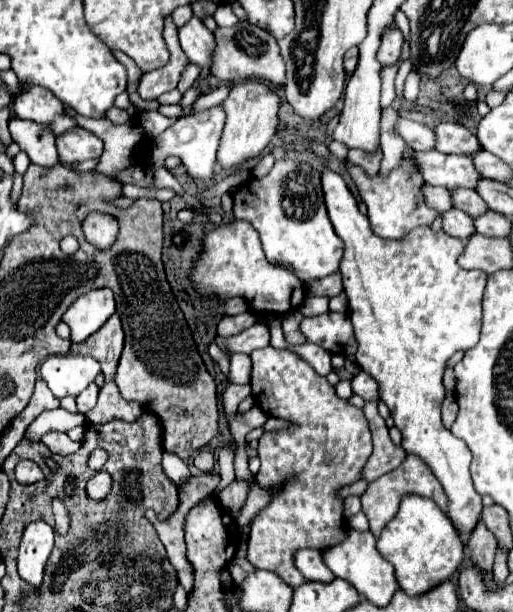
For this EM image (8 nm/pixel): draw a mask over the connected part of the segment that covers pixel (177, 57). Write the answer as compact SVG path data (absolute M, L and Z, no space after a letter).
M166 16L164 40L166 40L168 50L170 50L170 60L168 60L166 66L162 66L162 68L158 68L154 72L142 74L140 84L138 84L138 94L144 100L156 100L160 94L174 90L178 80L180 80L180 74L182 74L188 58L186 58L186 54L180 48L176 32L178 30L176 30L176 26L172 22L172 16Z

